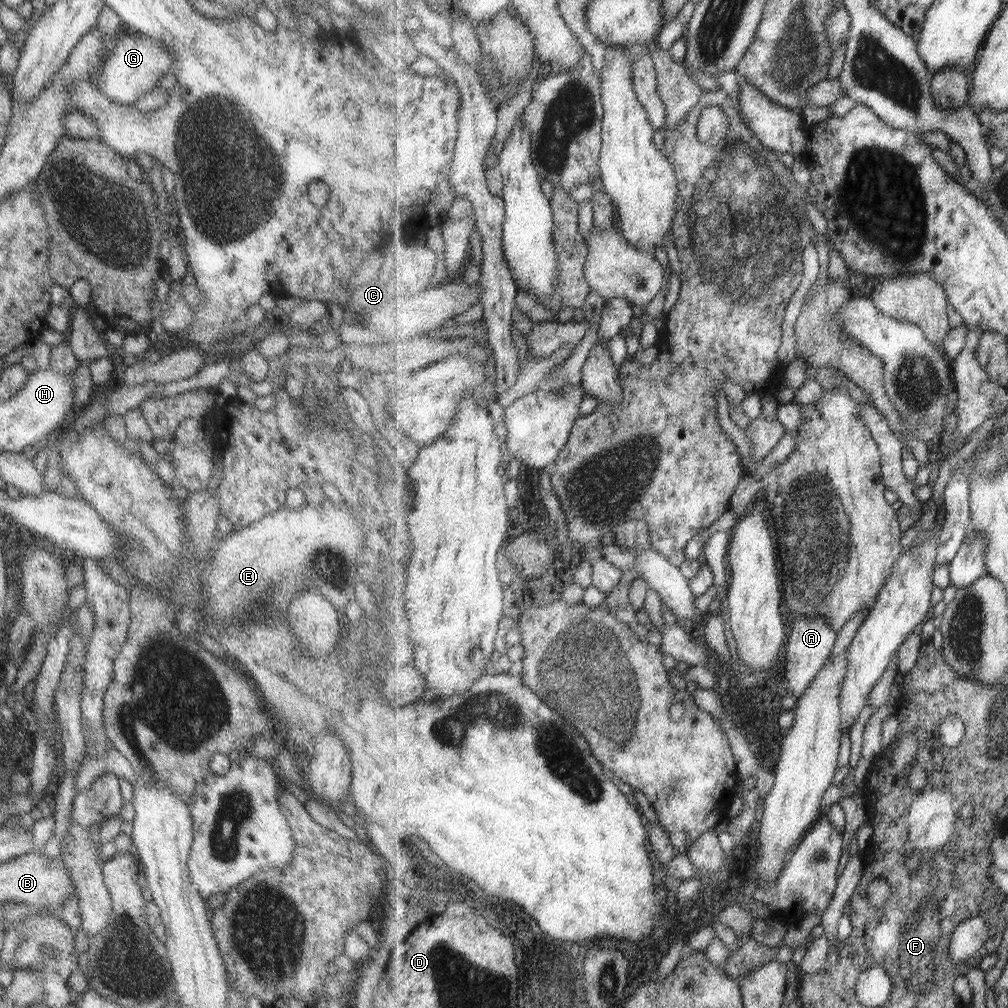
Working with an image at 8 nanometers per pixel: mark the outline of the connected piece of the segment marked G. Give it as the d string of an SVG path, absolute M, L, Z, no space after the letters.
M121 38L115 45L108 47L106 56L102 60L100 70L93 78L93 84L99 89L101 94L104 94L111 100L124 106L131 106L138 96L149 92L153 87L158 86L159 79L165 74L169 74L172 70L172 54L165 50L165 46L161 48L159 42L149 40L149 38Z

